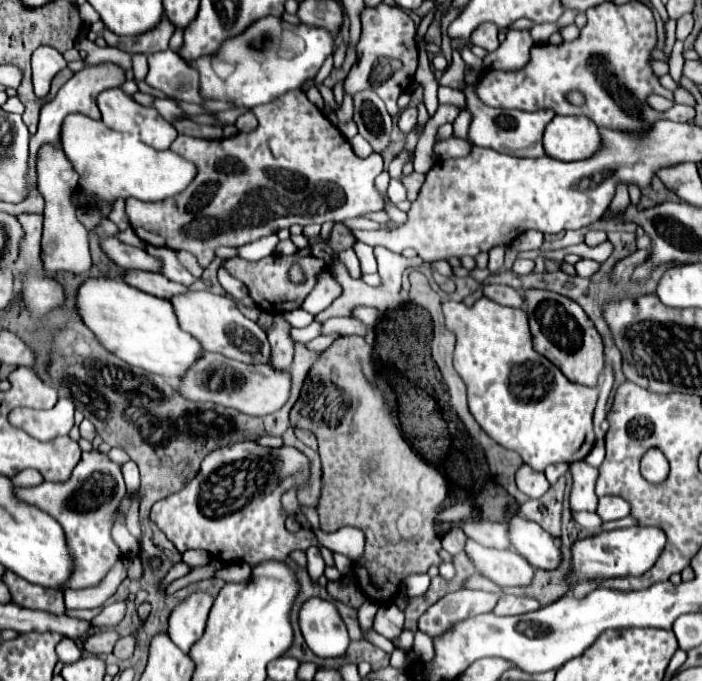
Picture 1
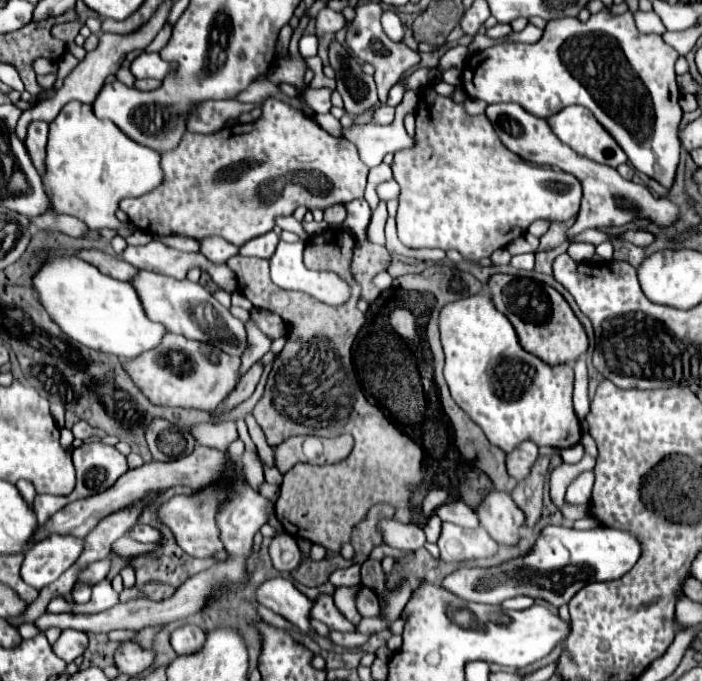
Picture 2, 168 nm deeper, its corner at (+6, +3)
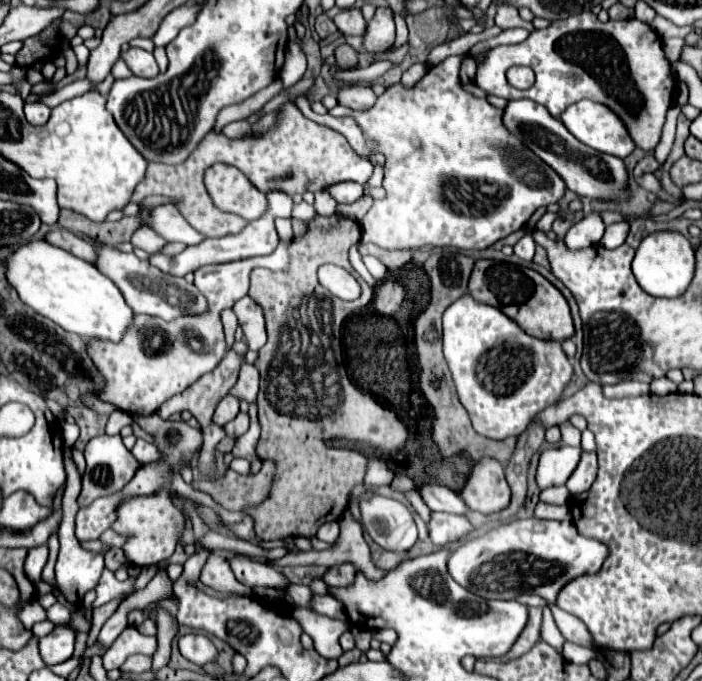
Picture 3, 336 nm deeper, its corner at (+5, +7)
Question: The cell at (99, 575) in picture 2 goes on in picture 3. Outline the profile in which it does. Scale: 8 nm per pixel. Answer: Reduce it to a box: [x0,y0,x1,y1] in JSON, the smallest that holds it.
[55,447,105,605]

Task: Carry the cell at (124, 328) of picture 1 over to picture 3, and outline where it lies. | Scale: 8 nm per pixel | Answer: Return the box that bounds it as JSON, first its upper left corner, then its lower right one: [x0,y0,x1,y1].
[5,241,133,341]

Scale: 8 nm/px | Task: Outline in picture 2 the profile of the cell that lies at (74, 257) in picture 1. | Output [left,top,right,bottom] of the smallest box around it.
[26,121,48,175]

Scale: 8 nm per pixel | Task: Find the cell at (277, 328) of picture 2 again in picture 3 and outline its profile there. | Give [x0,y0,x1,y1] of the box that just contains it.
[233,297,267,351]

